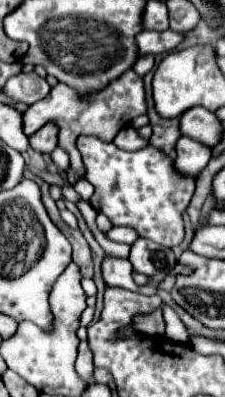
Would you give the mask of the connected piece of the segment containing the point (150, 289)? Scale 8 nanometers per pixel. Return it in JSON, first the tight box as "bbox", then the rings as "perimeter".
{"bbox":[103,255,158,295],"perimeter":[[[111,255],[105,257],[105,261],[103,261],[103,279],[105,279],[107,287],[123,287],[123,289],[129,289],[129,291],[139,292],[144,295],[157,293],[158,287],[153,284],[136,285],[131,273],[133,273],[133,267],[131,267],[131,263],[127,259],[117,259],[117,257],[111,257]]]}

